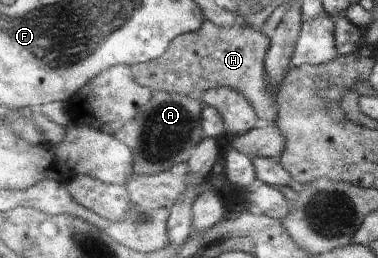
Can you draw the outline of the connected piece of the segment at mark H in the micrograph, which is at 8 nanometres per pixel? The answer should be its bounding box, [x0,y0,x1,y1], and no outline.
[130,19,277,123]

